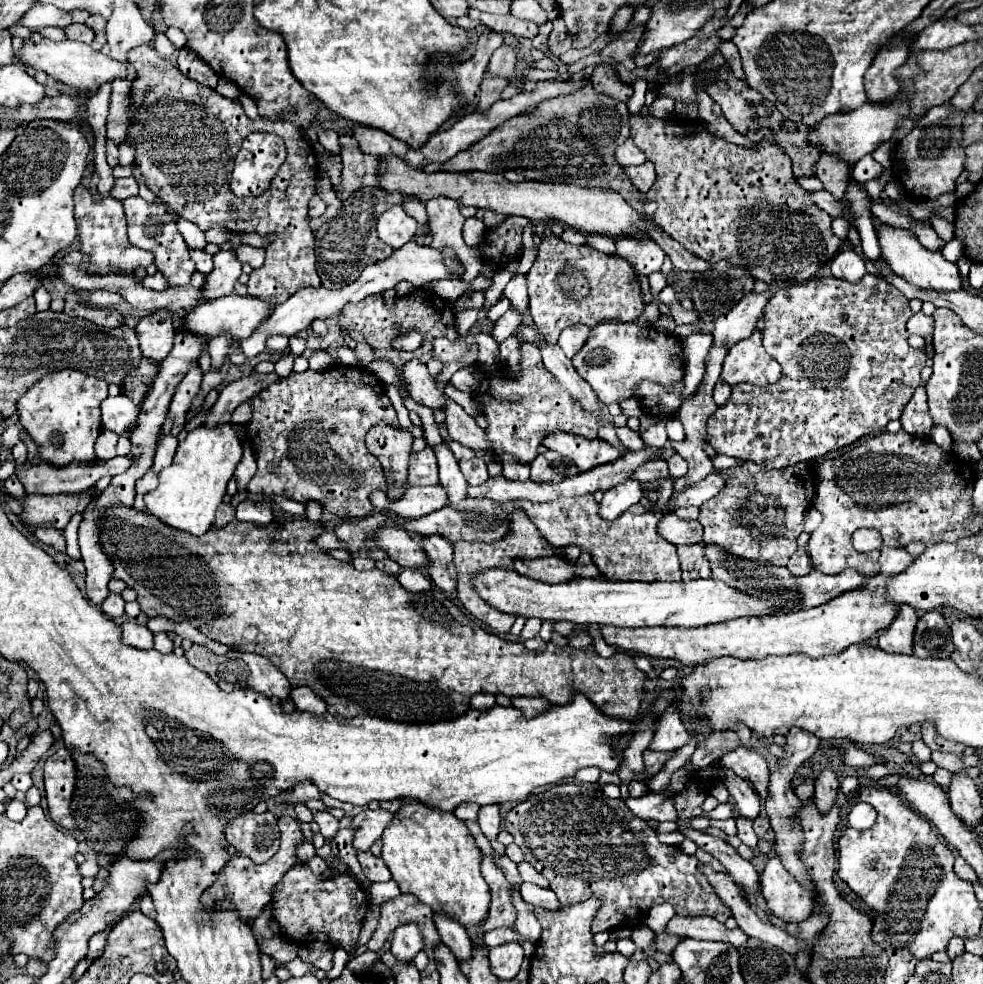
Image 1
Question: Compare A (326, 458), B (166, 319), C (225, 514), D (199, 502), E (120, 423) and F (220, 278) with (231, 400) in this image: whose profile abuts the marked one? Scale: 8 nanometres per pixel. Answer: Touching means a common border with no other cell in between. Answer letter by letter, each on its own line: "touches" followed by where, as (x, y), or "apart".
A: touches (265, 388)
B: apart
C: apart
D: touches (216, 426)
E: apart
F: apart

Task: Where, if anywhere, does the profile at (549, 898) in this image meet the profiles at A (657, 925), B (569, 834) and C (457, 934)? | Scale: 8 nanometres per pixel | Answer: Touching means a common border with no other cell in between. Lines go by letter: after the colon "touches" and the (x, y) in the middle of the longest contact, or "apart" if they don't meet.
A: apart
B: touches (556, 896)
C: apart

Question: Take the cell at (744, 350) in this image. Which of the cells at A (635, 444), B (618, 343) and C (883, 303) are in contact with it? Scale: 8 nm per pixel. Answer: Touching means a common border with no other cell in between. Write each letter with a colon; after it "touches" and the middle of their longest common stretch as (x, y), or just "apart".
A: apart
B: apart
C: touches (776, 362)

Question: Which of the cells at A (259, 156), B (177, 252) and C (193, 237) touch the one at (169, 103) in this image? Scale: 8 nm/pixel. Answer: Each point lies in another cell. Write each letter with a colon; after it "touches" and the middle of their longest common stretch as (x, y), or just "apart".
A: touches (273, 176)
B: touches (169, 208)
C: touches (192, 222)

